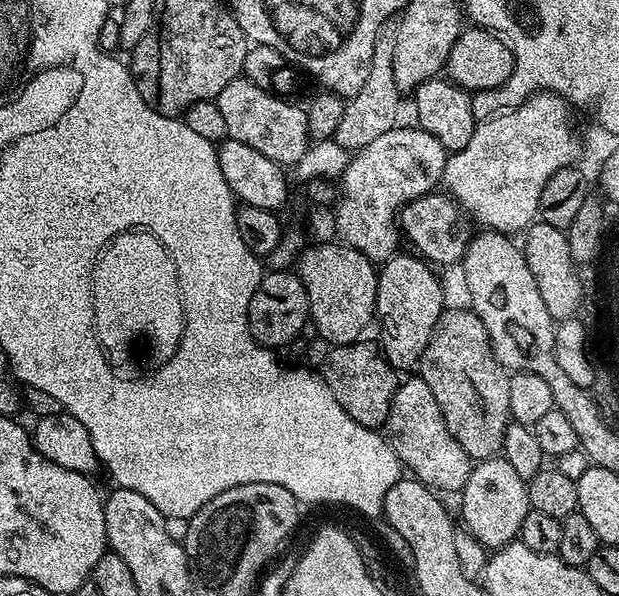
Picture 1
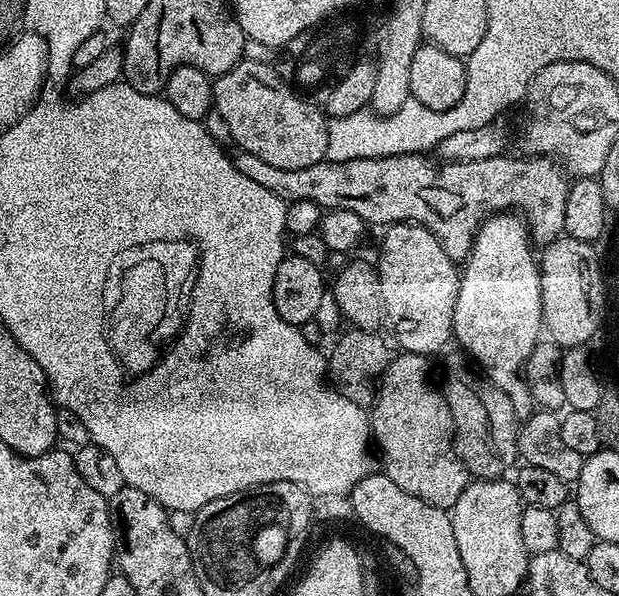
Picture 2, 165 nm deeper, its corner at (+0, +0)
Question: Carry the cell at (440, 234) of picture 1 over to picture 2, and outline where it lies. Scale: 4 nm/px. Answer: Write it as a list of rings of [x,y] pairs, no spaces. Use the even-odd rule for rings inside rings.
[[[237,151],[233,160],[235,168],[246,178],[253,179],[287,204],[308,201],[322,210],[352,211],[365,225],[421,224],[442,242],[442,250],[452,260],[464,262],[472,253],[477,230],[489,216],[519,210],[533,241],[540,246],[554,242],[564,232],[570,183],[565,169],[547,156],[520,156],[505,154],[474,162],[437,162],[427,160],[427,155],[411,152],[346,162],[325,160],[301,170],[279,169],[249,152]]]

